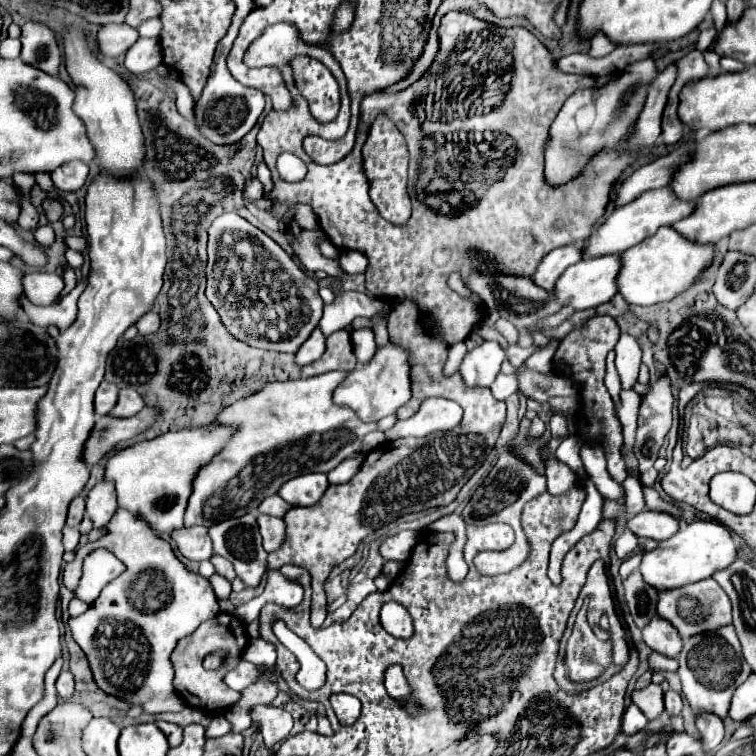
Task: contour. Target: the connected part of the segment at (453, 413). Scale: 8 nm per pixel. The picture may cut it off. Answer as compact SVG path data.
M427 398L417 414L407 420L399 420L389 432L387 440L397 440L405 436L427 436L439 430L451 430L461 422L463 410L457 402L447 398Z

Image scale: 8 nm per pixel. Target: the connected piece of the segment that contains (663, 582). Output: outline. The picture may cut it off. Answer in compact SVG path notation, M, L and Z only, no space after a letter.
M695 520L691 524L681 526L673 538L663 540L655 550L647 552L643 556L639 572L643 574L643 580L655 586L657 590L679 588L691 582L711 578L717 570L729 568L735 558L737 546L725 524L717 520Z

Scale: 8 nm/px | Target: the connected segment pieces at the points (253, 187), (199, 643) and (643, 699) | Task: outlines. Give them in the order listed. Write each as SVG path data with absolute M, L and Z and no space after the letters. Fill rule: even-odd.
M249 178L245 192L251 200L261 200L263 198L263 184L257 178Z
M217 614L215 618L211 618L209 622L203 622L191 636L179 640L177 648L171 654L171 662L175 668L175 678L173 678L173 686L177 690L177 694L181 698L185 698L187 704L191 706L199 706L207 712L217 712L217 710L227 710L233 706L233 702L237 702L239 692L231 690L229 686L225 686L223 678L229 670L233 670L233 666L237 666L241 652L247 646L247 632L245 632L245 624L243 620L239 620L237 616L231 614ZM221 620L227 620L227 624L223 624ZM215 650L229 650L229 658L227 658L227 668L221 670L205 670L203 668L203 658L209 652ZM187 698L199 698L199 700L187 700Z
M649 684L645 690L639 690L639 692L635 690L631 694L631 698L643 710L643 714L649 720L657 720L659 714L665 710L665 706L663 706L663 690L657 684Z

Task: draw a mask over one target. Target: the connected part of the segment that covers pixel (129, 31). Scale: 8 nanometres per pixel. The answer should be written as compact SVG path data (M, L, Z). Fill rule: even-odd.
M105 24L101 26L99 34L97 34L101 52L105 56L121 56L125 54L137 40L139 40L139 32L137 28L129 26L129 24Z

